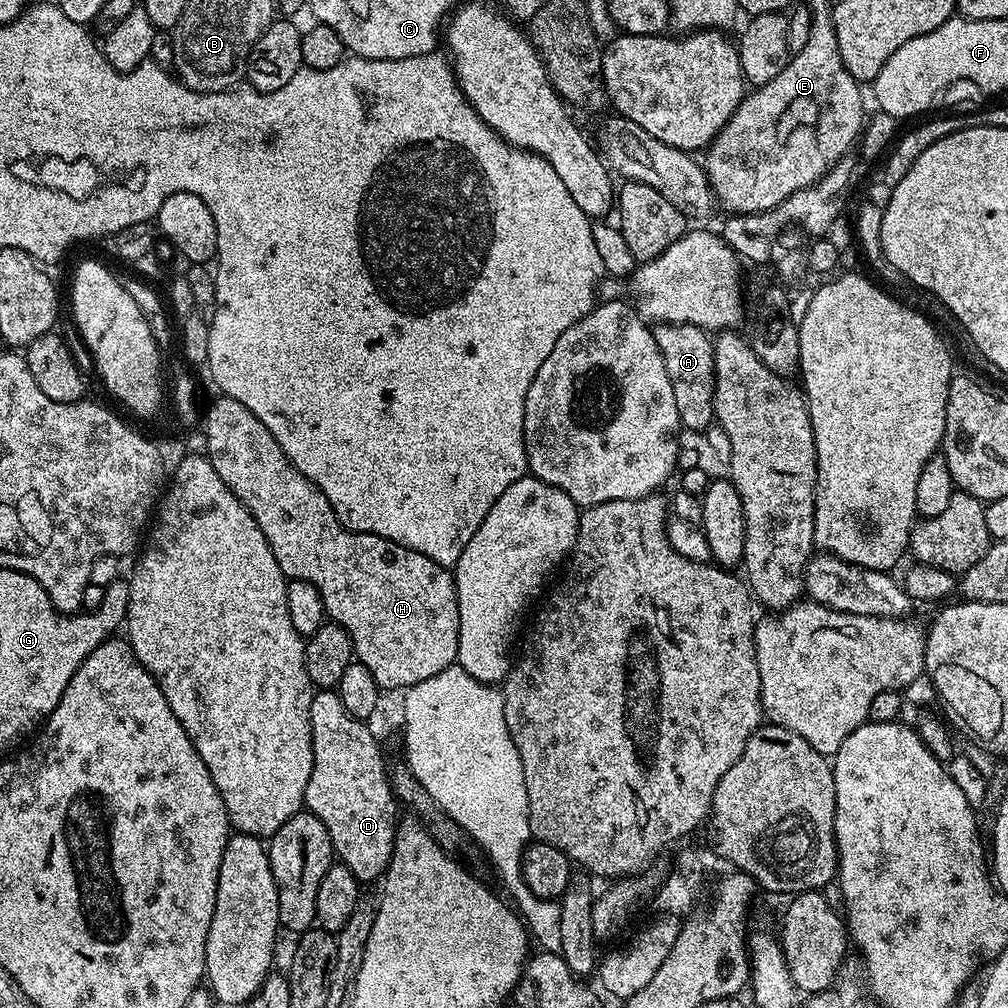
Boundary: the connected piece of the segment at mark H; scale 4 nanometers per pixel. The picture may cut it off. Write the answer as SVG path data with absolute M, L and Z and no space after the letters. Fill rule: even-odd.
M223 394L202 416L204 436L208 439L206 455L208 461L218 470L218 478L226 482L226 486L250 510L254 522L258 522L258 530L266 534L266 542L270 550L274 550L274 558L288 580L310 582L318 590L324 603L325 617L331 623L340 624L350 634L350 642L355 659L374 674L374 682L381 690L400 688L407 690L418 682L426 682L426 678L434 678L442 670L456 664L458 654L458 598L456 597L456 581L453 573L438 562L426 558L426 554L418 554L418 550L410 550L398 542L390 542L381 536L352 532L338 522L326 494L310 482L286 458L282 446L234 398Z

